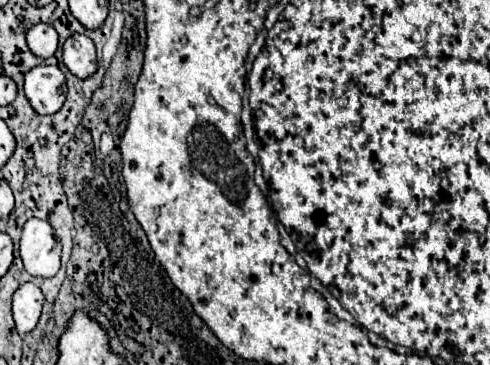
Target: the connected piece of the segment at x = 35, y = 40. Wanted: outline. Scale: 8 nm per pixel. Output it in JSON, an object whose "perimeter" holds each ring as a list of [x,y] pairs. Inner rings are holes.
{"perimeter":[[[35,24],[27,32],[27,44],[35,56],[51,58],[59,46],[57,30],[51,24]]]}

